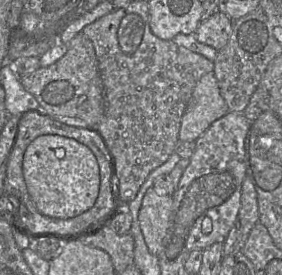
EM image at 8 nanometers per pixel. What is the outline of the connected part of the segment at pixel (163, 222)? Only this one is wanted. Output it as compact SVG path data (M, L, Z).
M150 188L142 201L139 222L145 243L151 254L158 256L167 234L173 205L172 195Z

